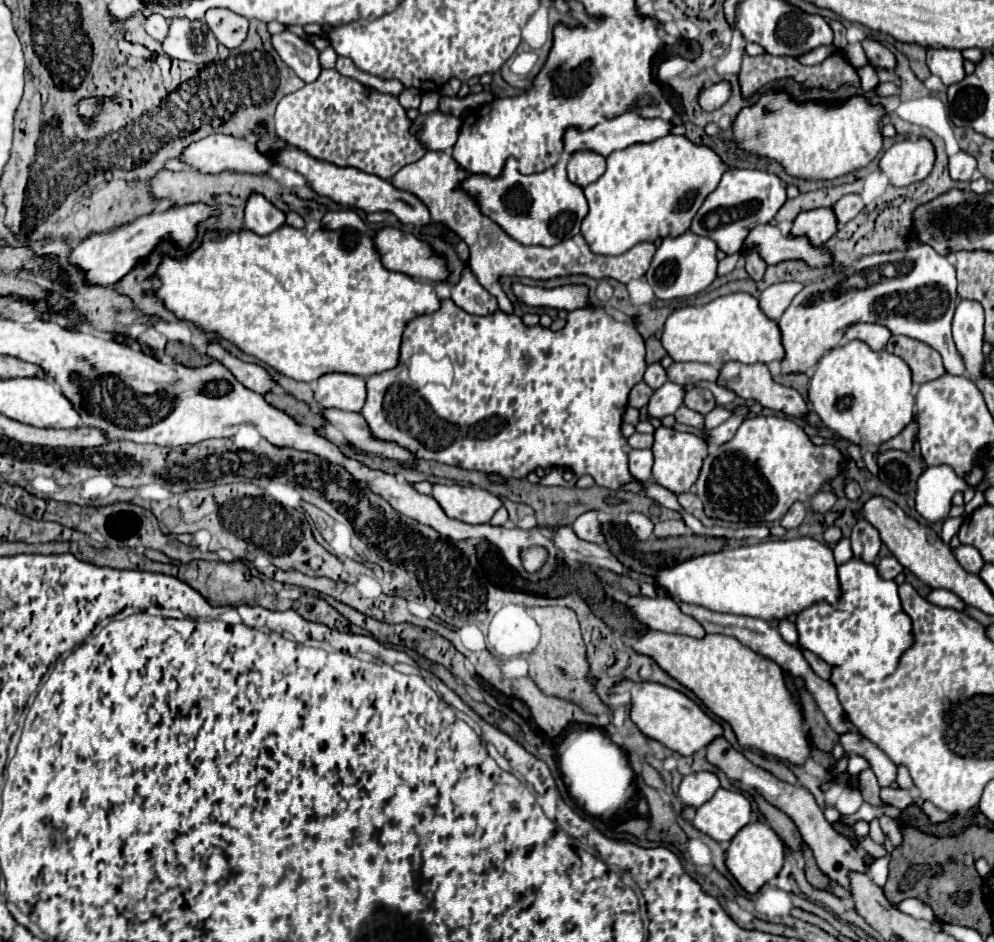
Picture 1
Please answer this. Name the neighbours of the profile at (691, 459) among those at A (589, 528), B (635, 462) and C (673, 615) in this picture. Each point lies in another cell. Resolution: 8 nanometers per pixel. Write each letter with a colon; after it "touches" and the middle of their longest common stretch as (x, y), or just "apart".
A: apart
B: touches (653, 463)
C: apart

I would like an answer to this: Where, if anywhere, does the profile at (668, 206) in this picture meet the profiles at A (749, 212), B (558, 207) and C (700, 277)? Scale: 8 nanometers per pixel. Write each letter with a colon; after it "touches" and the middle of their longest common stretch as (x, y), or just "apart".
A: touches (707, 197)
B: touches (588, 210)
C: touches (677, 235)

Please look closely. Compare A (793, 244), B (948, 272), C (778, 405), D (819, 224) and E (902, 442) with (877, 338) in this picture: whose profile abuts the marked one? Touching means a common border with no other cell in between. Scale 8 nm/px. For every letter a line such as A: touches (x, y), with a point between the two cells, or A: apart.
A: apart
B: touches (868, 322)
C: apart
D: apart
E: apart

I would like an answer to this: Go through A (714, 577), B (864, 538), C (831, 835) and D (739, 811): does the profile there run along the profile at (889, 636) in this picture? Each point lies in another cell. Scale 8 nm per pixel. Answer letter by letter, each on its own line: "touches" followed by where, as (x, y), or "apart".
A: touches (826, 599)
B: touches (864, 560)
C: apart
D: apart

